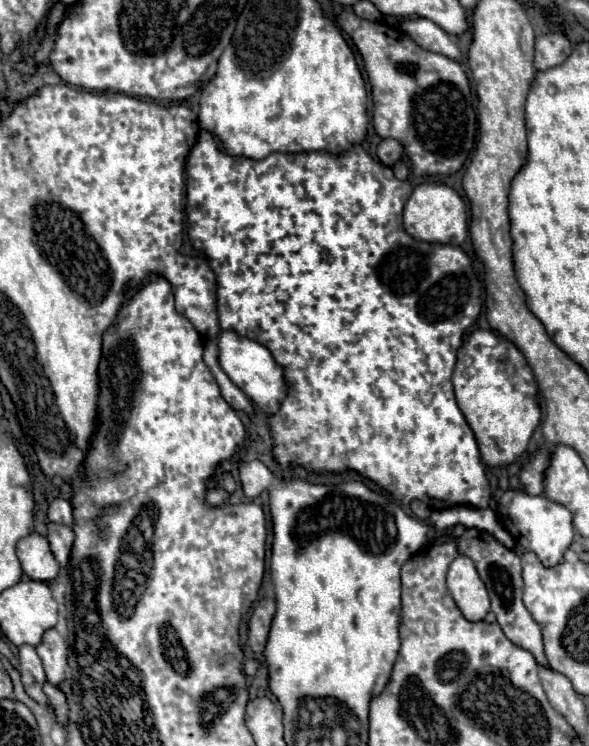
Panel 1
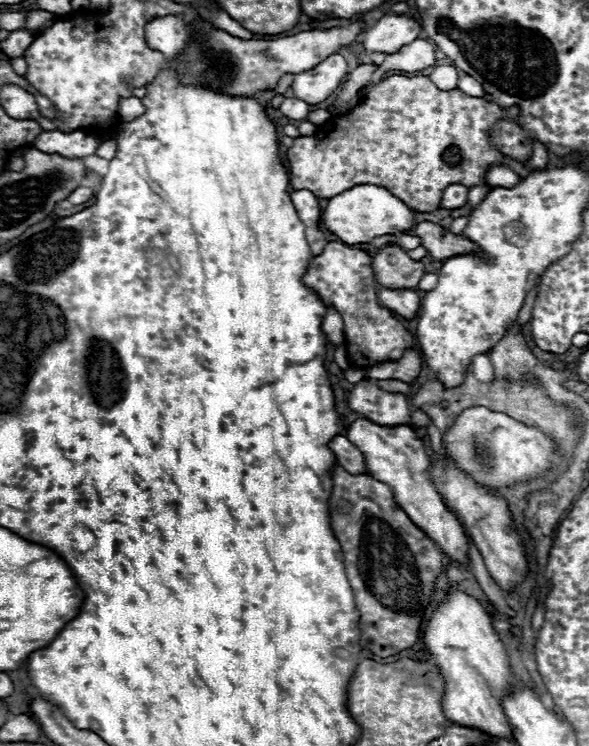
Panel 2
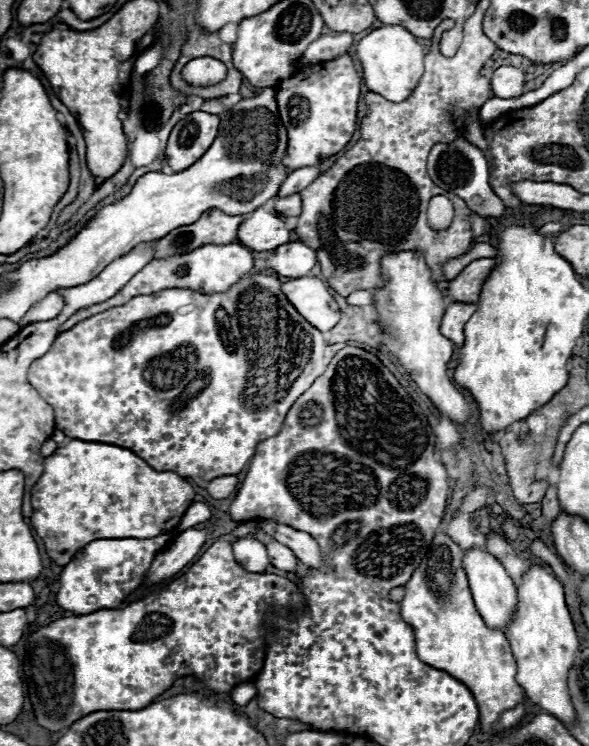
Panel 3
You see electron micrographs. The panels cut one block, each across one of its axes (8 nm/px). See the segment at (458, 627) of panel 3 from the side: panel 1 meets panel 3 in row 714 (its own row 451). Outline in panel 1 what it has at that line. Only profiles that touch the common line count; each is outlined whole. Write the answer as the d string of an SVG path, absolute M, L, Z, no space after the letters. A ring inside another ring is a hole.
M492 330L472 332L458 350L452 384L458 406L476 436L484 464L504 466L506 456L512 462L526 450L534 428L540 424L538 386L522 352L508 338Z

